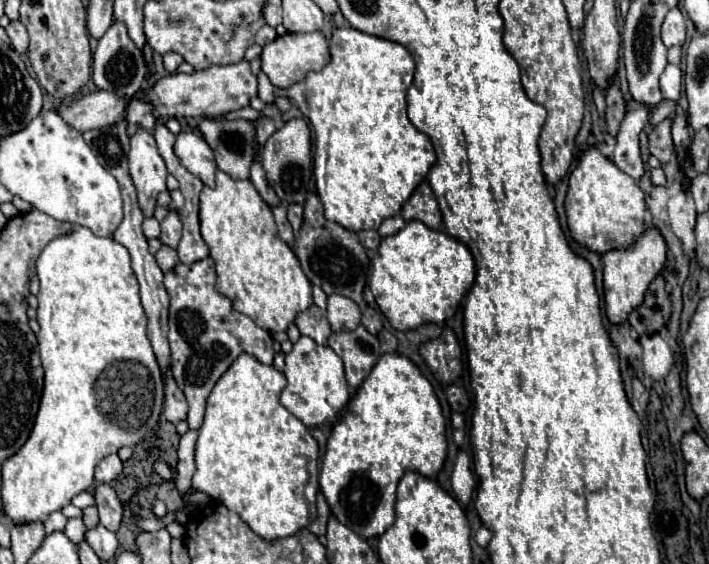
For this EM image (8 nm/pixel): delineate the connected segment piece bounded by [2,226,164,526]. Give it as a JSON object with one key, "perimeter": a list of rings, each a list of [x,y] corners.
{"perimeter":[[[74,226],[74,230],[70,234],[62,234],[58,238],[54,238],[38,256],[36,260],[36,274],[40,278],[40,292],[38,292],[38,324],[40,324],[40,332],[38,332],[38,350],[40,350],[40,358],[42,358],[42,366],[44,366],[44,390],[42,390],[42,398],[40,398],[40,408],[36,412],[36,420],[34,420],[34,428],[26,440],[26,444],[12,454],[10,458],[4,460],[2,464],[2,508],[4,514],[12,520],[14,526],[20,524],[32,524],[32,522],[44,522],[52,512],[62,510],[66,504],[70,504],[70,500],[88,490],[94,484],[94,466],[108,454],[118,452],[122,446],[130,446],[134,448],[136,444],[140,444],[156,426],[162,414],[162,404],[164,404],[164,384],[162,384],[162,376],[160,376],[160,366],[156,360],[156,354],[152,350],[152,344],[146,336],[146,312],[140,304],[140,294],[138,294],[138,280],[130,268],[130,254],[128,250],[116,242],[114,238],[102,238],[92,234],[88,228],[84,226]]]}

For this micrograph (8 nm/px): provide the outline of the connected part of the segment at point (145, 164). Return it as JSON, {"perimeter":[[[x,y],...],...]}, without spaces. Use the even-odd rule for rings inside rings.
{"perimeter":[[[138,130],[128,154],[130,178],[138,192],[138,206],[146,218],[154,216],[156,196],[166,190],[166,164],[156,148],[156,140],[146,130]]]}

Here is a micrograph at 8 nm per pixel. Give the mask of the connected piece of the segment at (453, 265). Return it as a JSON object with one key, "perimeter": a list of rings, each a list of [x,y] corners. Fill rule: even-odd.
{"perimeter":[[[418,220],[382,238],[372,268],[370,290],[378,308],[396,330],[412,330],[428,322],[442,324],[452,318],[460,300],[470,292],[476,276],[474,258],[462,242],[442,230],[426,228]]]}

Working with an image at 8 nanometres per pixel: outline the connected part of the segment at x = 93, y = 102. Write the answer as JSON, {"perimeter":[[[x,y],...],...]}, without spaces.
{"perimeter":[[[96,90],[74,100],[66,108],[60,108],[58,112],[78,132],[86,132],[122,122],[128,102],[130,98],[120,98],[118,94],[108,90]]]}

